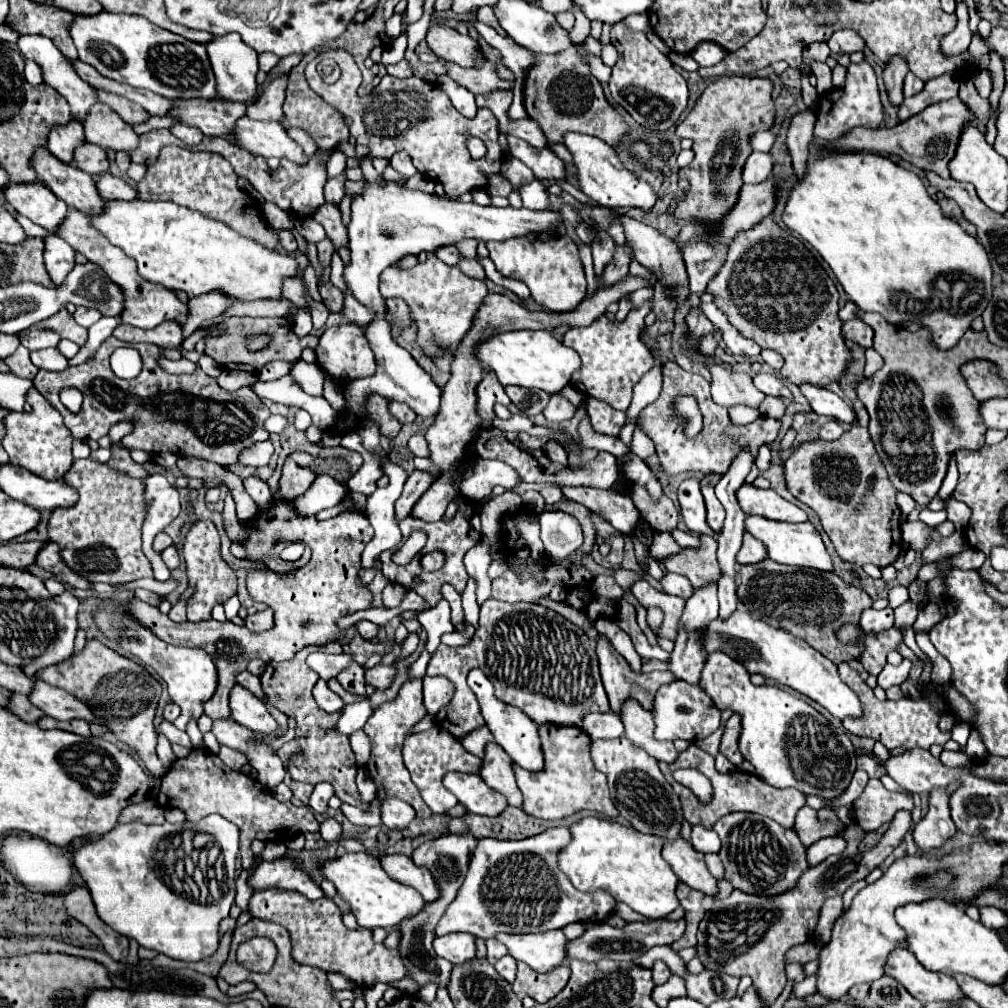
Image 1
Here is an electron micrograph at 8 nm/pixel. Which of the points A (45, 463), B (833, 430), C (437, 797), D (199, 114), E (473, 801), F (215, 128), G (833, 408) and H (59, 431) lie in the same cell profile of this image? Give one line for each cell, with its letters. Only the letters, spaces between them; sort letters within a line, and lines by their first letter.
A H
B
C
D F
E
G

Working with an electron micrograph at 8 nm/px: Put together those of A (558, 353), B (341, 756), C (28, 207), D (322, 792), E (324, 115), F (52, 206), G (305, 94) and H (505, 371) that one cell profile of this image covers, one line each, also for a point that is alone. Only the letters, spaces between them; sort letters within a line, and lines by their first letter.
A H
B
C F
D
E G

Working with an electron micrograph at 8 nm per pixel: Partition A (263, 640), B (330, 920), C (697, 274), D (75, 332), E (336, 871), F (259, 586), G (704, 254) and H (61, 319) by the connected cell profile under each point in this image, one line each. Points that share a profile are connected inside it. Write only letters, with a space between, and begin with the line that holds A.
A F
B
C G
D H
E

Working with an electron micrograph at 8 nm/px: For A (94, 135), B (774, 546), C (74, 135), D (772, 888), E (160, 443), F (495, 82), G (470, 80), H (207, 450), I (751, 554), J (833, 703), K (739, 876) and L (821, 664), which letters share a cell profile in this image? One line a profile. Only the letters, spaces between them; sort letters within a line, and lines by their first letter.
A
B
C
D K
E H
F G
I
J L

